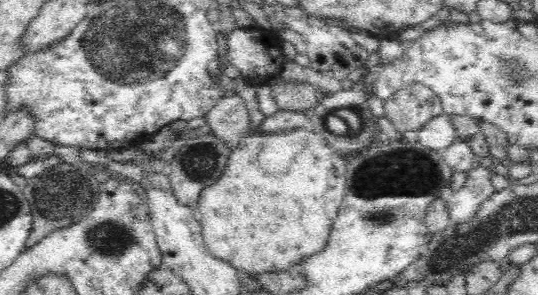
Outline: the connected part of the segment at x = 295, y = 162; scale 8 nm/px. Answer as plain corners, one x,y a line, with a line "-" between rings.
296,128
272,135
252,133
242,139
238,149
231,151
226,171
214,185
202,191
195,208
208,253
256,277
272,271
286,271
304,257
322,251
346,193
347,161
312,129

